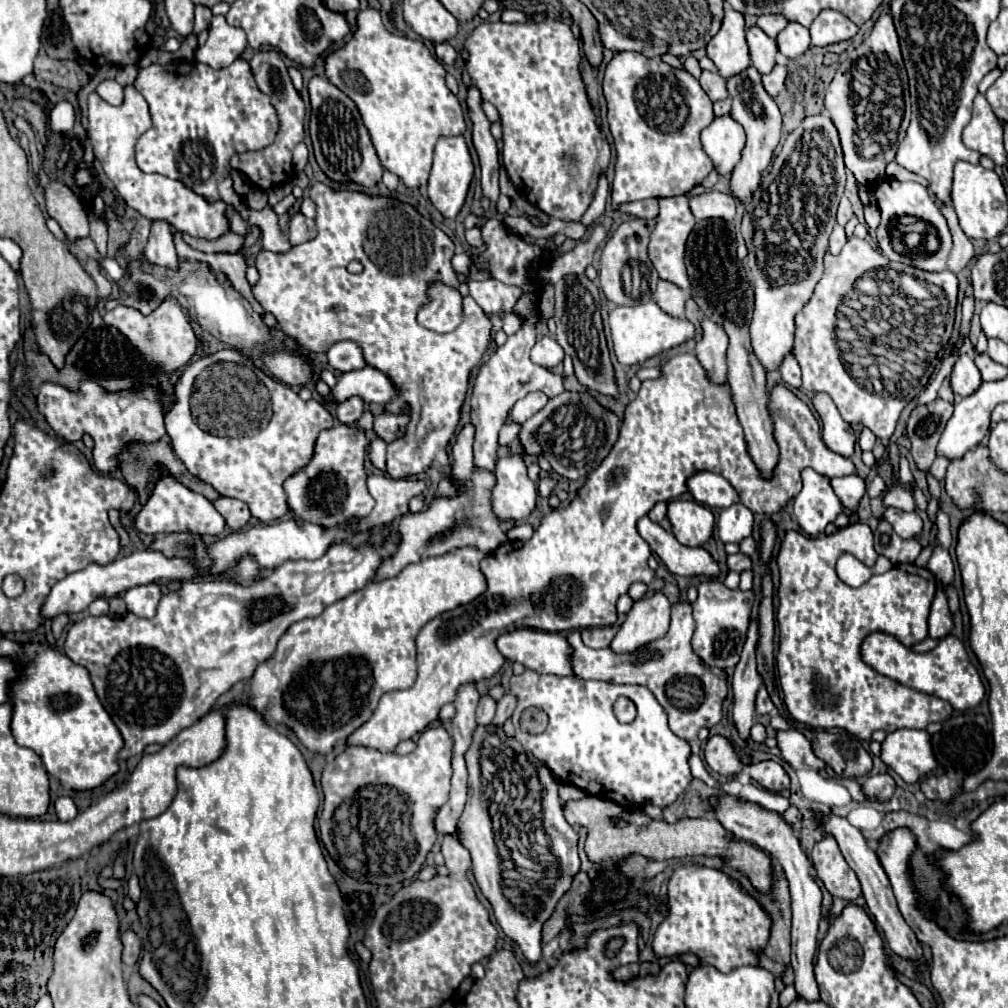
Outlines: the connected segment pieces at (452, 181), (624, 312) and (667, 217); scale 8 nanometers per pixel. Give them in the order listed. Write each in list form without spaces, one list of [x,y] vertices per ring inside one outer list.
[[[464,136],[440,138],[434,148],[434,164],[432,164],[432,172],[428,180],[428,198],[444,218],[458,216],[460,208],[464,206],[472,178],[474,178],[474,164],[472,164]]]
[[[652,300],[638,306],[616,306],[610,312],[610,328],[612,328],[612,340],[614,340],[614,354],[618,362],[624,366],[642,364],[652,356],[658,356],[670,348],[684,344],[696,334],[696,328],[690,320],[668,316]]]
[[[672,196],[672,198],[660,198],[660,212],[656,216],[656,226],[650,234],[648,242],[648,256],[658,270],[662,280],[668,280],[684,290],[690,288],[688,276],[686,276],[686,266],[684,266],[684,248],[686,248],[686,238],[694,228],[694,216],[688,208],[688,198],[686,196]]]

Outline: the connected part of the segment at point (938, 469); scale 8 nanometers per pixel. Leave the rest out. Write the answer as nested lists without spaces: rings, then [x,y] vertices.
[[[938,456],[936,460],[934,460],[934,464],[930,466],[930,474],[936,478],[936,480],[944,480],[944,474],[946,474],[946,466],[948,466],[948,458],[944,458],[944,456]]]

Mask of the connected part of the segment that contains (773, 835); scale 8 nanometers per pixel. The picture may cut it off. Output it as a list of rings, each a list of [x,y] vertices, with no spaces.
[[[722,794],[718,798],[710,798],[710,806],[716,812],[716,818],[720,824],[732,832],[734,836],[752,842],[772,854],[772,858],[784,868],[786,878],[790,882],[790,898],[792,898],[792,968],[796,974],[794,988],[798,998],[804,998],[806,1002],[820,1000],[818,994],[818,984],[814,980],[814,954],[816,954],[816,936],[818,936],[818,924],[820,924],[820,902],[822,902],[822,892],[818,884],[812,878],[812,866],[810,860],[806,858],[804,850],[800,848],[800,842],[792,828],[784,822],[782,816],[772,814],[764,810],[758,804],[748,804],[740,802],[730,794]]]

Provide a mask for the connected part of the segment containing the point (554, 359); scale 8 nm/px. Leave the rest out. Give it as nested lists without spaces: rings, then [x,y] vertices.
[[[544,336],[544,338],[536,340],[536,344],[534,344],[534,348],[532,348],[532,362],[534,362],[534,364],[552,370],[552,368],[556,368],[562,360],[564,360],[564,350],[562,350],[562,346],[560,346],[554,338]]]

